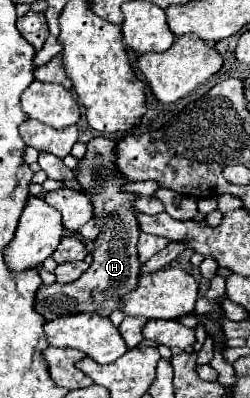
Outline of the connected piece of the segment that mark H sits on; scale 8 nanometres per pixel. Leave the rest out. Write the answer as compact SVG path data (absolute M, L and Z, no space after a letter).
M95 137L87 143L87 153L83 159L79 159L75 167L77 181L83 187L83 193L93 203L93 219L101 229L101 233L95 239L93 263L77 281L71 281L67 285L61 283L43 285L37 291L37 311L49 321L75 313L97 313L101 317L109 317L113 311L123 311L123 297L133 289L137 289L141 273L141 263L137 261L137 239L141 229L137 223L135 201L139 199L139 195L123 191L127 179L117 169L115 161L117 161L117 139Z

